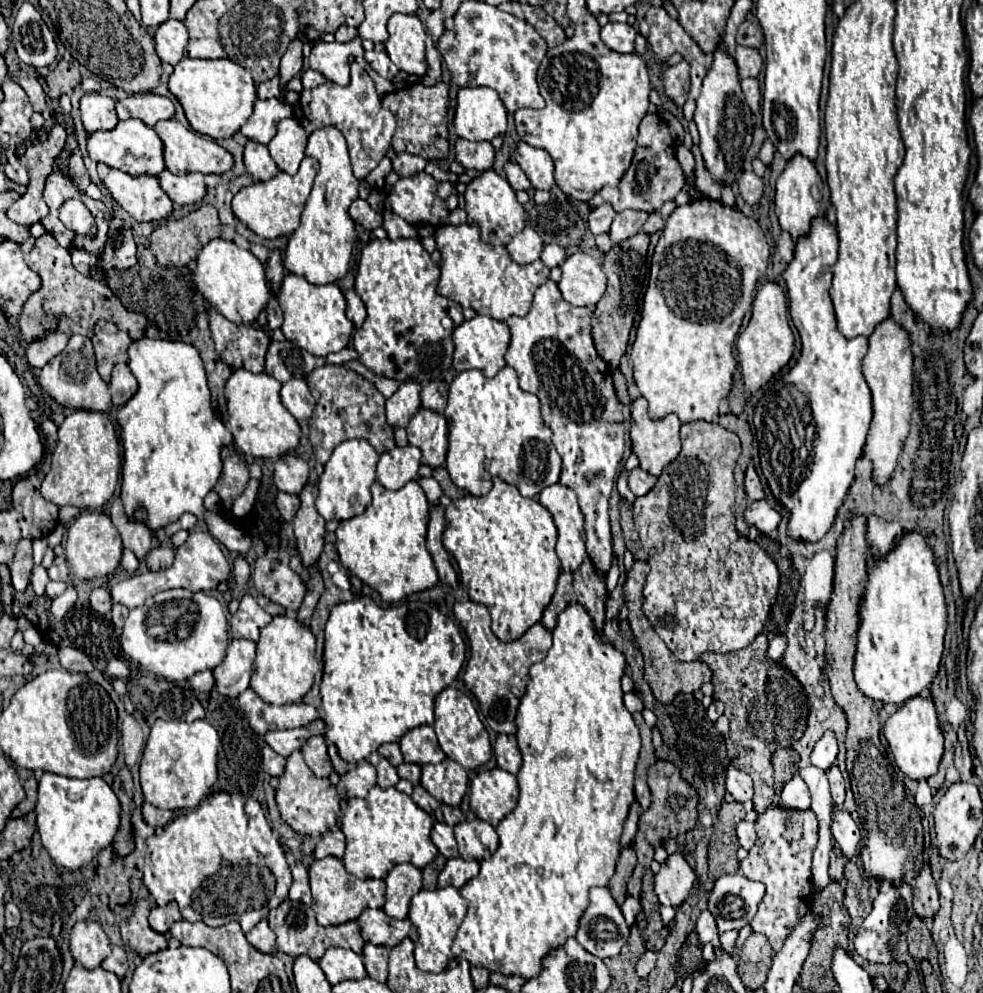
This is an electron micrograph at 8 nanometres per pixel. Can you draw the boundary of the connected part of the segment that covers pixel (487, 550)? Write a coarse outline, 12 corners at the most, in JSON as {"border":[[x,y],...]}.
{"border":[[496,477],[446,505],[462,587],[520,639],[554,595],[558,529]]}

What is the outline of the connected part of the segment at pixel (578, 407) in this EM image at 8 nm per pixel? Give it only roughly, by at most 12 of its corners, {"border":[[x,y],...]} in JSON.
{"border":[[554,281],[508,317],[506,363],[542,403],[586,551],[612,559],[622,403],[592,309]]}

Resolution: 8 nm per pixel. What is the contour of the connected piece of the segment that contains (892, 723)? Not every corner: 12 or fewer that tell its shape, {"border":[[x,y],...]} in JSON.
{"border":[[932,697],[906,701],[884,735],[894,763],[922,781],[938,771],[944,737]]}

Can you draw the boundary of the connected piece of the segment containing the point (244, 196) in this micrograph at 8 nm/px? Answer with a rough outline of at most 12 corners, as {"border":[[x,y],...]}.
{"border":[[306,157],[298,173],[240,189],[234,215],[274,239],[300,225],[318,173]]}

